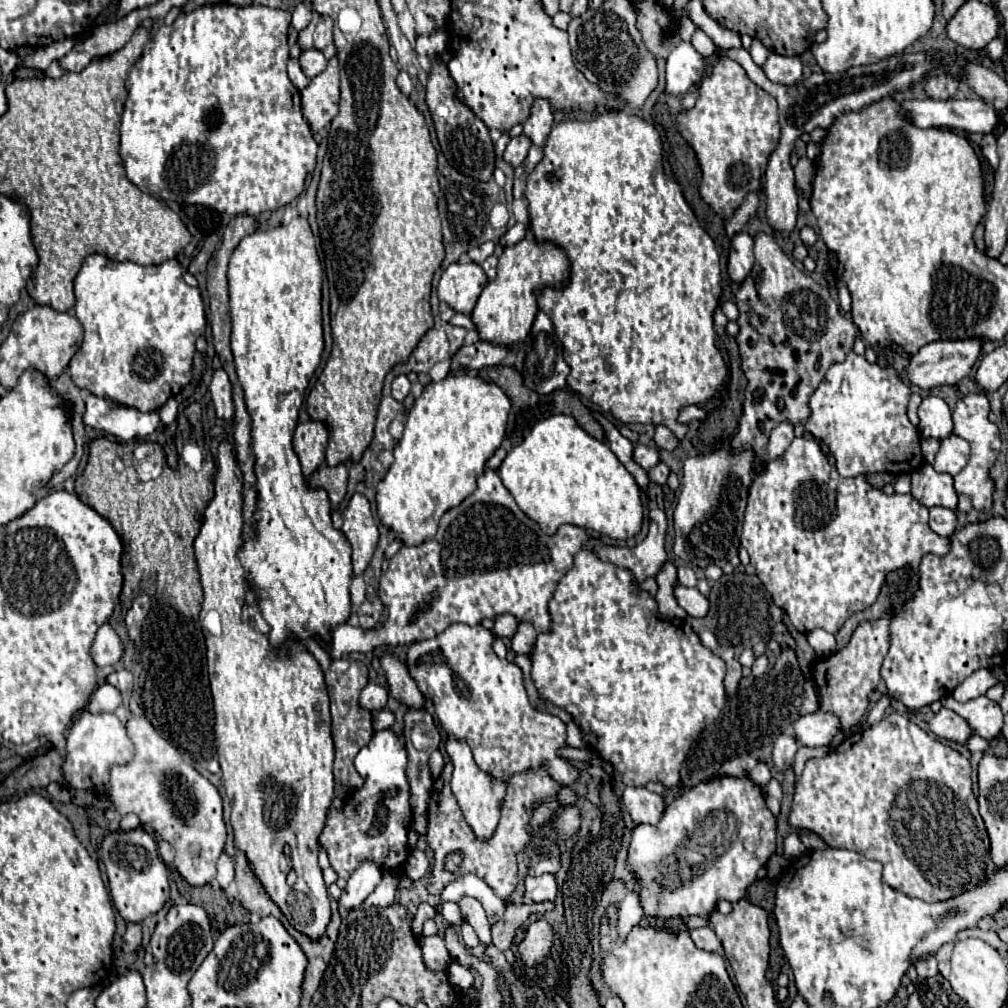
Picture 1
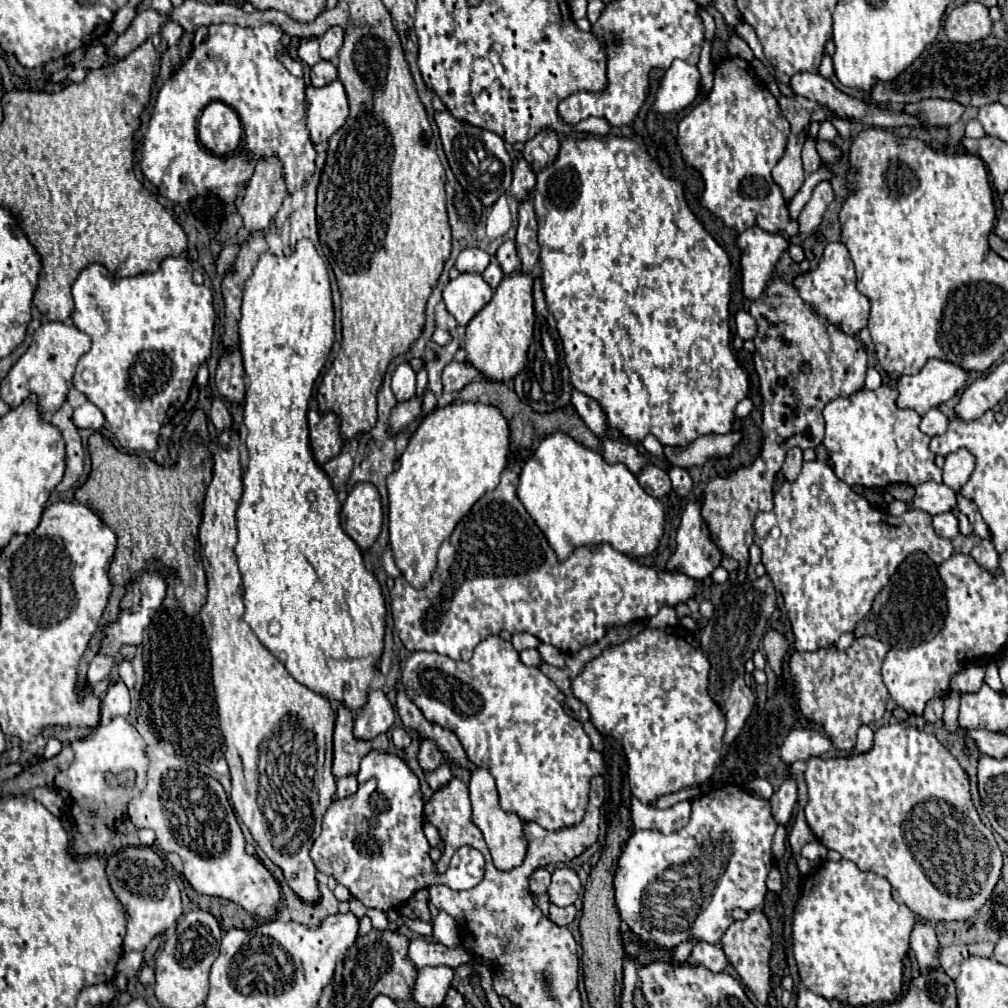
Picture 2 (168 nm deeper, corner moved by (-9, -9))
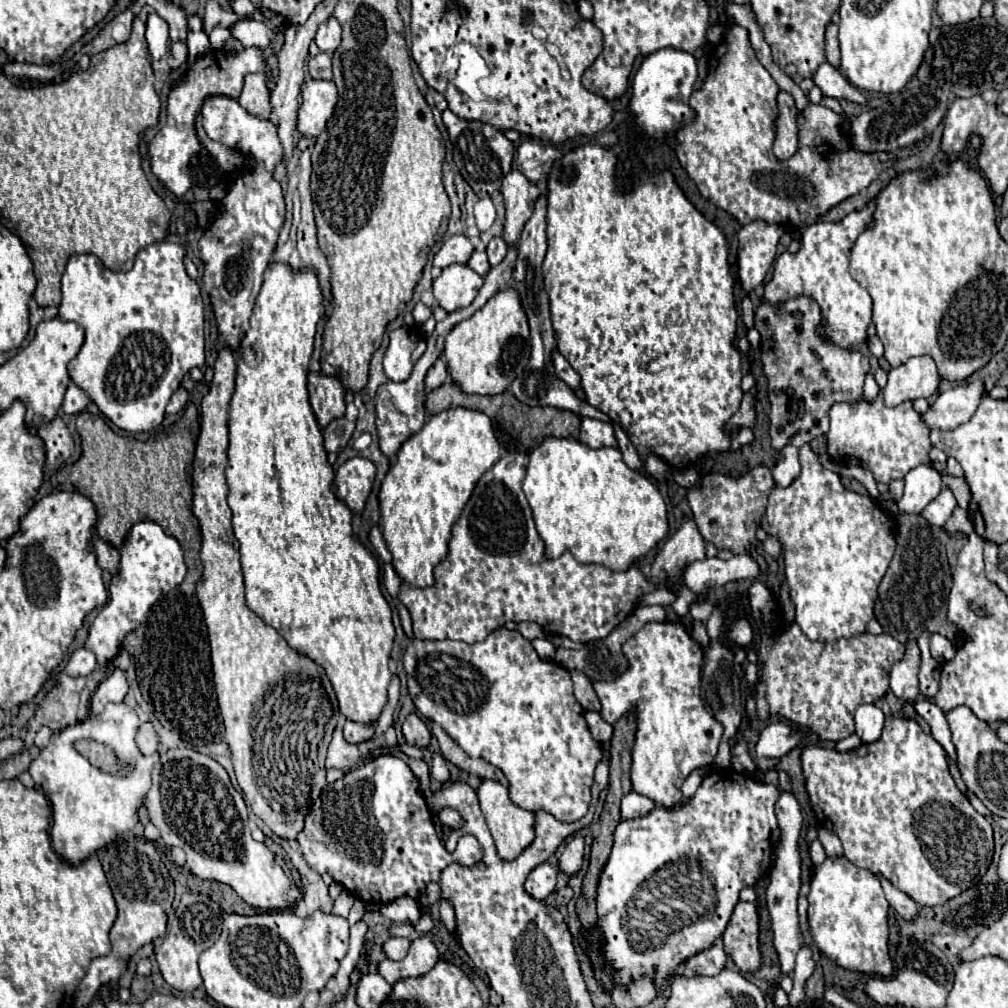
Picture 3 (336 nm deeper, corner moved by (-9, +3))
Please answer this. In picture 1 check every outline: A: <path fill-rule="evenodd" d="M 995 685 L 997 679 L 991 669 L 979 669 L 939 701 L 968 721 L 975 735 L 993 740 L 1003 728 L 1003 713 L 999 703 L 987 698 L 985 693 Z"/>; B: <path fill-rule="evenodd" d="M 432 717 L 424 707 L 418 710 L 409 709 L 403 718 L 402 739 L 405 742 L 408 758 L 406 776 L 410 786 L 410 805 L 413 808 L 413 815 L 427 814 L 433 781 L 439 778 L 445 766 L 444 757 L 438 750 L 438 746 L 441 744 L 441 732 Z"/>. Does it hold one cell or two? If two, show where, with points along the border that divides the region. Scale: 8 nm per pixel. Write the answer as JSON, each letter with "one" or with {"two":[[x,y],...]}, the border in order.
{"A":{"two":[[950,695],[957,701],[963,702],[978,694],[984,695]]},"B":{"two":[[437,749],[429,756],[428,760],[431,776],[434,779]]}}

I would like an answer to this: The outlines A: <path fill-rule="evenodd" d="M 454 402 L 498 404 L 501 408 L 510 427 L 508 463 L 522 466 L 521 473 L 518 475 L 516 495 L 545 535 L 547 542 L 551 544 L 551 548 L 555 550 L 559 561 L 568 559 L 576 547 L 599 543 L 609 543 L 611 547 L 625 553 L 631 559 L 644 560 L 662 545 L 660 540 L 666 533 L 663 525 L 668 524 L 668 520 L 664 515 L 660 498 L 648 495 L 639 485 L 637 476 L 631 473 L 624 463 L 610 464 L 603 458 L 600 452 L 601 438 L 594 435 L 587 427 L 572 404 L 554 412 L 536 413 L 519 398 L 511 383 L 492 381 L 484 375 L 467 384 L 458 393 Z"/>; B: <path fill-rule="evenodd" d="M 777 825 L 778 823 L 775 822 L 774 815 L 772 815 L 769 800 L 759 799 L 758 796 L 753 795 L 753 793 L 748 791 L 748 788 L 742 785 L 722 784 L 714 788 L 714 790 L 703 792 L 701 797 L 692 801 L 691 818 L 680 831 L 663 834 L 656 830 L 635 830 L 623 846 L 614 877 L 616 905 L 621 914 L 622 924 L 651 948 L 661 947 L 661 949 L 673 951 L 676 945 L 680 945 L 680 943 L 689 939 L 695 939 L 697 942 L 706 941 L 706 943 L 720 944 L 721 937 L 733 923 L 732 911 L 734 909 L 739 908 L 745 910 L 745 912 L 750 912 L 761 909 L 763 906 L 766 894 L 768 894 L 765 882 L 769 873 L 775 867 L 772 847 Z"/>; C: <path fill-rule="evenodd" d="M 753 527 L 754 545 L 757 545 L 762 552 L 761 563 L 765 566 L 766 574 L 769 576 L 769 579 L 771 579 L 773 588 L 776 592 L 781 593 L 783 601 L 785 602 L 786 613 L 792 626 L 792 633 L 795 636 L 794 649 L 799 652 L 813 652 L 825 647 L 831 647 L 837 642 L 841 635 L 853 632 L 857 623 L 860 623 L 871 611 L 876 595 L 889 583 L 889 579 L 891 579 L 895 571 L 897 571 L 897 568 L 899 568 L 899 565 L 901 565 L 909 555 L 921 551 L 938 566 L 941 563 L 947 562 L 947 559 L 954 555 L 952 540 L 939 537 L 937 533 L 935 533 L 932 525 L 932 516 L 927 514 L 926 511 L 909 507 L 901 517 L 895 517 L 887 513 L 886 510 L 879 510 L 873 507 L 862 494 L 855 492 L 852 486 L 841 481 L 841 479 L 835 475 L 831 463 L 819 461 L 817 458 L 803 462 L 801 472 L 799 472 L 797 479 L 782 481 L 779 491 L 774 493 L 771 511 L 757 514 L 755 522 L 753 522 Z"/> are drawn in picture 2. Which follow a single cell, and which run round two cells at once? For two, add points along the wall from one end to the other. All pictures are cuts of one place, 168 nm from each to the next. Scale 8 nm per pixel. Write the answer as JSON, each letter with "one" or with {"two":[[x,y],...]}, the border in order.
{"A":{"two":[[599,452],[578,442],[565,432],[556,430],[540,442],[523,466]]},"B":"one","C":"one"}

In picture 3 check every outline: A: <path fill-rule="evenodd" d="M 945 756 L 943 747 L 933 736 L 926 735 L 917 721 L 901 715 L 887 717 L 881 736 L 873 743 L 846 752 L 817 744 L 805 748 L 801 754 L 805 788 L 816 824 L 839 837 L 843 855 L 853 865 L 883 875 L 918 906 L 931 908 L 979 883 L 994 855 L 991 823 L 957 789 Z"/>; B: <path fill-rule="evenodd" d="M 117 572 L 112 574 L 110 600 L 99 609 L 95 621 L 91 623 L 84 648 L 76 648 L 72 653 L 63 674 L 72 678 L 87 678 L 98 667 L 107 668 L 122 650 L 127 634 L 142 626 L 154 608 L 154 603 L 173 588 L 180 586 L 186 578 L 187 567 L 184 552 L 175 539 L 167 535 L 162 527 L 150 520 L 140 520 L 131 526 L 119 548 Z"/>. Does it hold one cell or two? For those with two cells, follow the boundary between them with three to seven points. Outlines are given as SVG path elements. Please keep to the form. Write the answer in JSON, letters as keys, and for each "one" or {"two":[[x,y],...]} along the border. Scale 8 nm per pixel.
{"A":"one","B":{"two":[[83,648],[86,648],[94,655],[97,667]]}}

